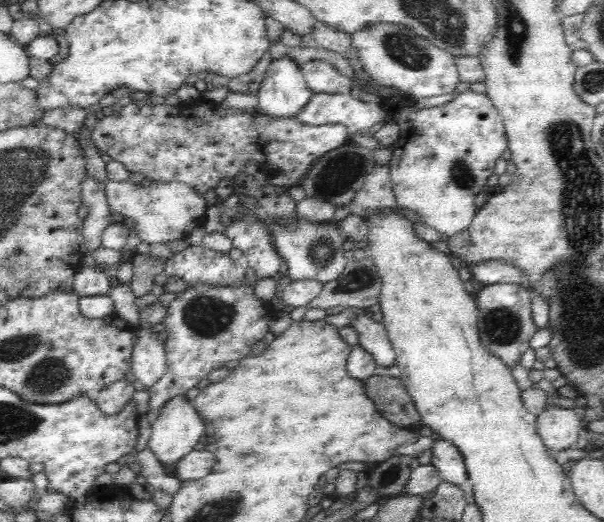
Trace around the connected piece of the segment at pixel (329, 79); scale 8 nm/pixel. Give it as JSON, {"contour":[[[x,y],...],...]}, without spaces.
{"contour":[[[313,60],[303,63],[302,74],[309,90],[315,94],[350,94],[352,79],[339,73],[335,66]]]}

